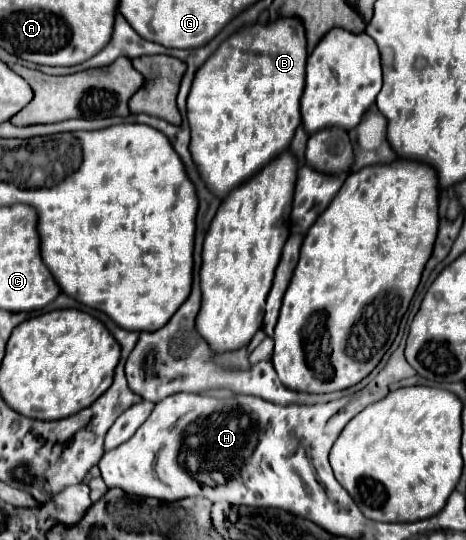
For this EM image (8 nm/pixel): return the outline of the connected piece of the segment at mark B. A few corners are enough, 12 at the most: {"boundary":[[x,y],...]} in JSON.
{"boundary":[[300,18],[246,24],[198,68],[190,152],[226,196],[300,126]]}

